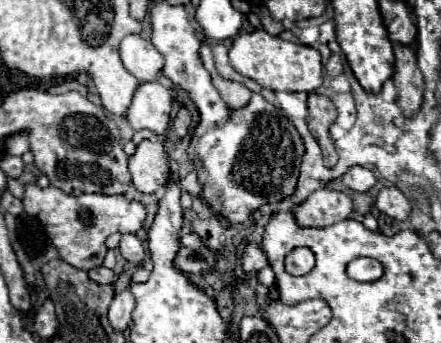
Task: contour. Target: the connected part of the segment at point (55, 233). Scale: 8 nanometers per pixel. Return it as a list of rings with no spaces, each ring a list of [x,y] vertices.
[[[37,183],[25,185],[25,213],[41,221],[45,233],[55,245],[57,253],[69,265],[89,271],[99,267],[105,259],[105,239],[113,233],[137,233],[147,217],[147,209],[139,201],[129,201],[125,195],[67,195],[57,187],[41,189]]]

